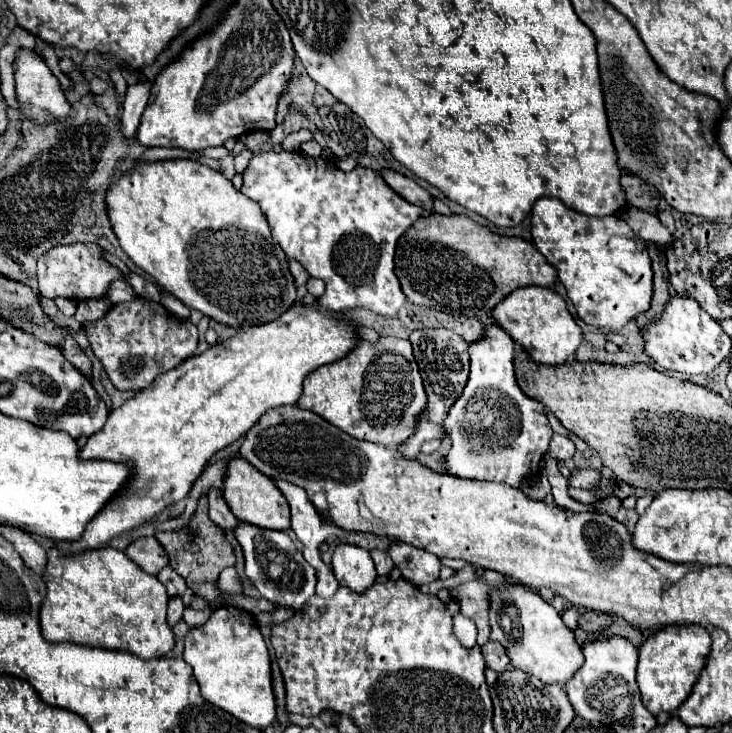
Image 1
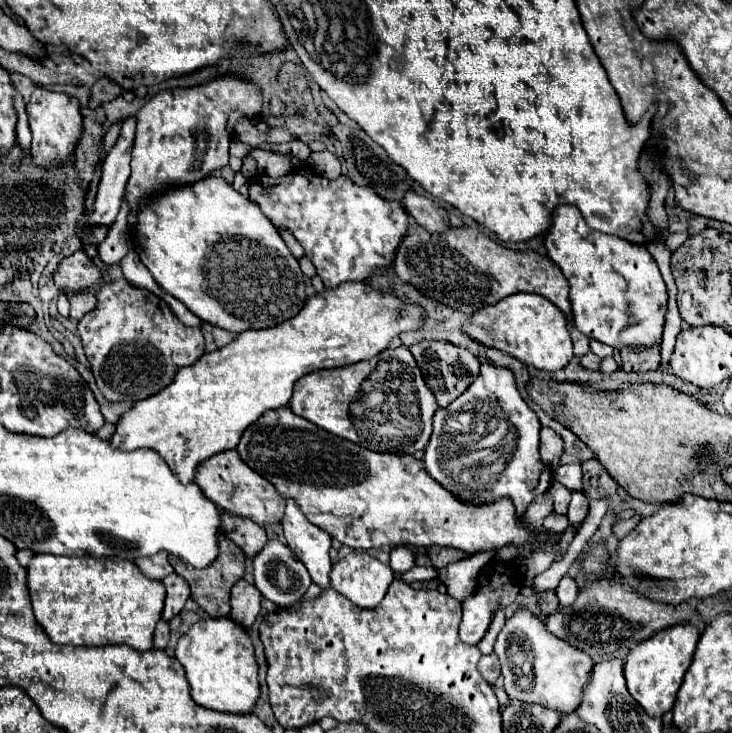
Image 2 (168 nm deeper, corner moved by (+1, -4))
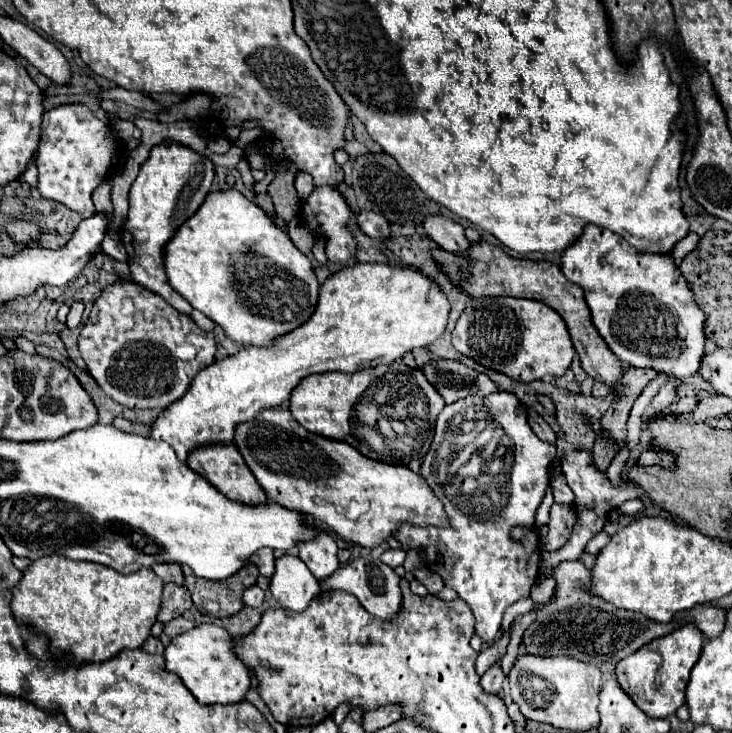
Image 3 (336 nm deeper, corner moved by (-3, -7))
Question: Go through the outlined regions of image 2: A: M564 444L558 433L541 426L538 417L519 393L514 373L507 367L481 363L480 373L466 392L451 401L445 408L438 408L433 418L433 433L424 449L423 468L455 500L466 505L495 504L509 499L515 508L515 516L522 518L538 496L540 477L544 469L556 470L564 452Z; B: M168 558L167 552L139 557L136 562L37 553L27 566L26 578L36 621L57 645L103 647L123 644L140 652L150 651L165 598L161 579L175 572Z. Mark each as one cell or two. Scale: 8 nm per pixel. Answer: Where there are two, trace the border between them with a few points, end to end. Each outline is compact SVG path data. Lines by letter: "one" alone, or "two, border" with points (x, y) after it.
A: two, border (541, 426), (538, 434), (538, 450), (540, 460), (547, 466)
B: two, border (135, 562), (144, 574), (160, 580)

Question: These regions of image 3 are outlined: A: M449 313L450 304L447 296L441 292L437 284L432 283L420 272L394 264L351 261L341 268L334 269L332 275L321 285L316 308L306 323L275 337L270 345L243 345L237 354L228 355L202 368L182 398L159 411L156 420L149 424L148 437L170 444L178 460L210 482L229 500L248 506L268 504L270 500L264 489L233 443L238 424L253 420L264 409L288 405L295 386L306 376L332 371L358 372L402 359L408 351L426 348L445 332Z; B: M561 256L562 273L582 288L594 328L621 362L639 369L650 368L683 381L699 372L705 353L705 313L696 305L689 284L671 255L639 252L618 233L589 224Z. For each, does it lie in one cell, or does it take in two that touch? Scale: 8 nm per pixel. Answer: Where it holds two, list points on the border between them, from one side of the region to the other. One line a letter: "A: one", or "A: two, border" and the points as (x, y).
A: two, border (232, 443), (220, 442), (199, 446), (188, 456), (187, 463)
B: one

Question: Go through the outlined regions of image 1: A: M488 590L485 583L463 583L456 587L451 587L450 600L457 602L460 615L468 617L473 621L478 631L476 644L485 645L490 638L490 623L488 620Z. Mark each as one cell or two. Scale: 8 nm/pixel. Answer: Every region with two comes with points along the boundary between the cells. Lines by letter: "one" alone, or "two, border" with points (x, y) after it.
A: one

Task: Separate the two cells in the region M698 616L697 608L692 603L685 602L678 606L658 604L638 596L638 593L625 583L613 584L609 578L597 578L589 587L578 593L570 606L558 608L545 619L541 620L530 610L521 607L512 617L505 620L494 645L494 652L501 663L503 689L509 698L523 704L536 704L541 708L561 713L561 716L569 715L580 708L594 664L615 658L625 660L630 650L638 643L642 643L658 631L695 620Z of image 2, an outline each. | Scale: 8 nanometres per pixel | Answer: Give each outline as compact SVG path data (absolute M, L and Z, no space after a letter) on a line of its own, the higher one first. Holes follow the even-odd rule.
M597 578L578 593L570 606L558 608L542 620L552 635L587 653L597 664L615 658L625 660L638 643L658 631L695 620L698 616L697 608L692 603L685 602L678 606L658 604L638 596L625 583L613 584L609 578Z
M518 608L505 620L494 645L501 663L504 691L523 704L536 704L561 716L574 713L591 679L595 662L580 649L559 640L546 630L543 620L526 608Z

